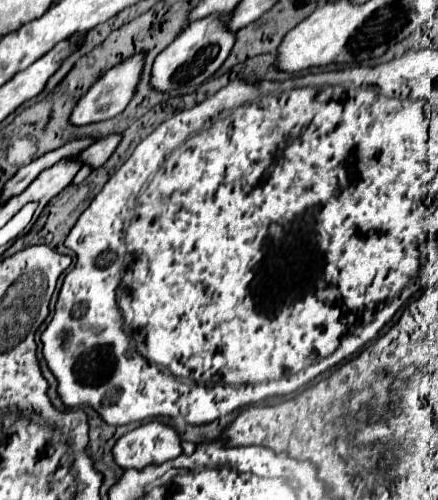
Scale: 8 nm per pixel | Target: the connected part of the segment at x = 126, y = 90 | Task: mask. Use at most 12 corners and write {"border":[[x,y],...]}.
{"border":[[144,55],[112,67],[78,101],[72,125],[116,117],[132,99]]}

